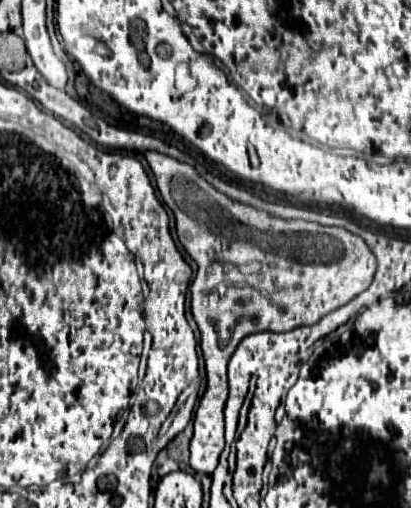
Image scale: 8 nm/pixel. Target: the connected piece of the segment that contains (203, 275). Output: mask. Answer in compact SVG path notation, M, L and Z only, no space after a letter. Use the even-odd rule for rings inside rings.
M145 152L145 158L155 174L157 188L165 200L165 204L173 210L177 222L177 236L189 256L197 262L199 270L195 280L191 282L191 312L201 332L201 352L207 368L207 390L199 400L195 412L195 432L191 438L191 466L199 474L211 474L217 468L219 454L223 452L225 438L223 438L223 408L227 402L227 362L247 334L255 332L287 332L297 326L309 326L319 322L329 312L345 306L351 298L367 290L373 280L377 262L365 242L347 232L345 228L335 226L321 226L315 222L305 220L283 220L269 216L263 210L233 202L225 194L211 188L189 164L181 164L171 156L159 152ZM237 258L251 258L249 262L265 262L259 272L243 274L237 266L231 266L223 260Z

